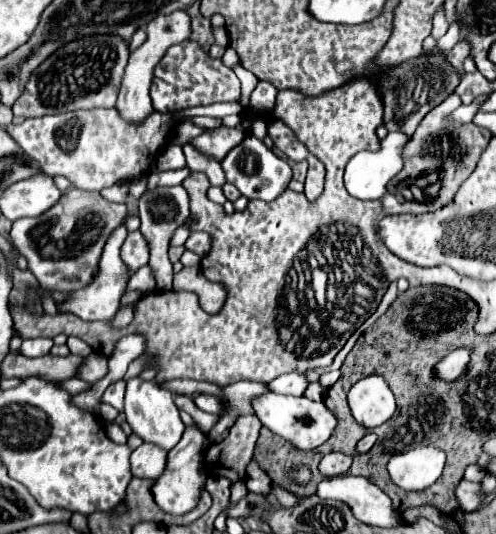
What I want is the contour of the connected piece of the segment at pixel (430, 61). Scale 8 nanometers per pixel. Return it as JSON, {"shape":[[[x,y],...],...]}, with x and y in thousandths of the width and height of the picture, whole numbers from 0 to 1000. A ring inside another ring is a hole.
{"shape":[[[849,103],[833,114],[821,114],[817,122],[804,122],[796,129],[784,129],[776,137],[760,137],[764,144],[764,163],[776,193],[776,219],[772,234],[780,234],[784,245],[813,245],[821,253],[833,253],[849,223],[877,200],[885,197],[905,174],[913,174],[917,159],[925,155],[925,140],[917,129],[897,114],[893,103]]]}

